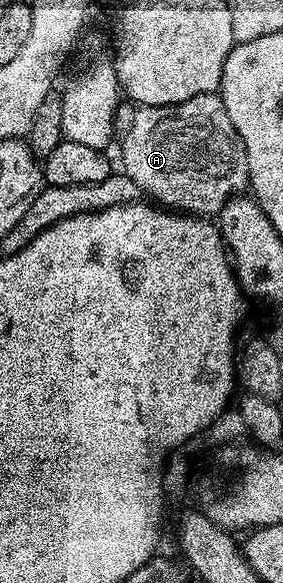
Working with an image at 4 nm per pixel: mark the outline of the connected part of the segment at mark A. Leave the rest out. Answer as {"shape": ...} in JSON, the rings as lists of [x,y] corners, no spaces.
{"shape":[[[217,92],[197,93],[192,99],[184,99],[184,103],[175,105],[144,105],[135,108],[132,125],[128,127],[126,133],[121,134],[120,141],[122,141],[121,172],[125,173],[128,179],[132,179],[132,183],[136,183],[139,194],[146,196],[147,193],[148,196],[155,197],[155,199],[150,199],[157,202],[159,206],[169,207],[171,210],[181,211],[186,215],[217,215],[224,207],[224,203],[228,203],[231,197],[241,194],[249,186],[250,176],[248,175],[244,143],[240,139],[236,127],[232,127],[232,119],[228,119],[228,111],[224,111],[224,103]]]}

